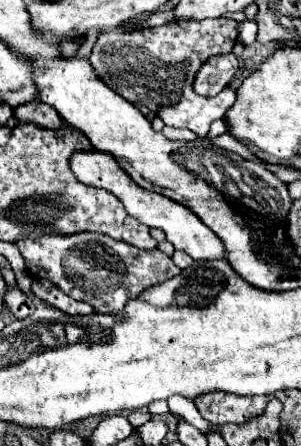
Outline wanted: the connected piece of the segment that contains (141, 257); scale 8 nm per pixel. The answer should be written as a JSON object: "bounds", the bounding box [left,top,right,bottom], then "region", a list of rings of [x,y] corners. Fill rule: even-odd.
{"bounds":[16,233,182,313],"region":[[[52,233],[36,239],[22,239],[16,245],[32,277],[50,279],[66,295],[70,295],[72,291],[72,299],[90,303],[96,309],[96,313],[122,311],[128,299],[136,299],[136,295],[142,295],[148,287],[164,283],[182,273],[174,265],[174,261],[160,249],[140,251],[138,247],[132,247],[124,241],[116,241],[102,233]]]}

